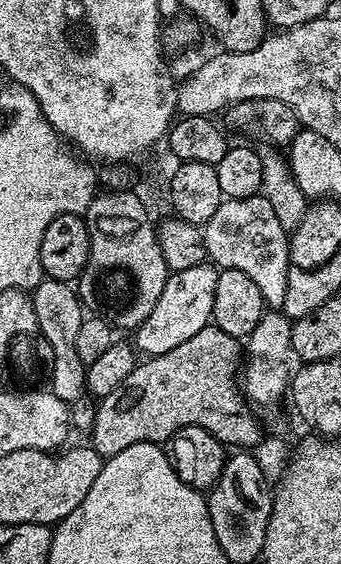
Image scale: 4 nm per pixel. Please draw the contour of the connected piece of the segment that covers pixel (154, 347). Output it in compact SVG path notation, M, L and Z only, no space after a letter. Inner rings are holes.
M210 264L171 273L164 284L164 292L160 292L160 300L156 300L156 308L152 308L148 320L133 331L133 345L146 356L163 354L172 352L172 348L202 331L213 319L217 279L218 270Z

